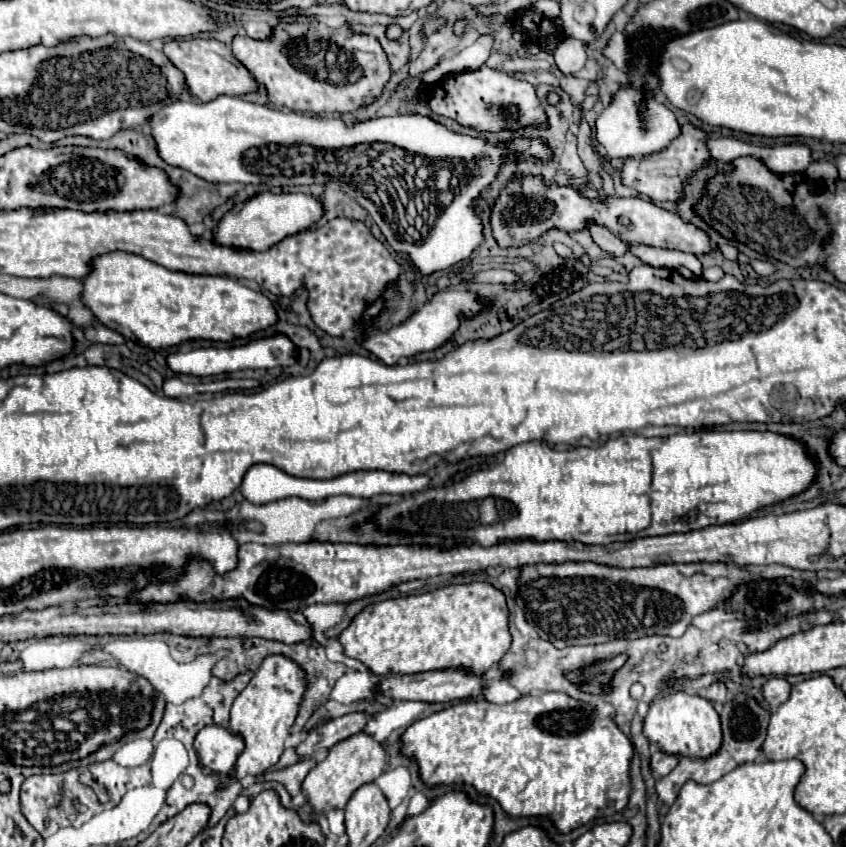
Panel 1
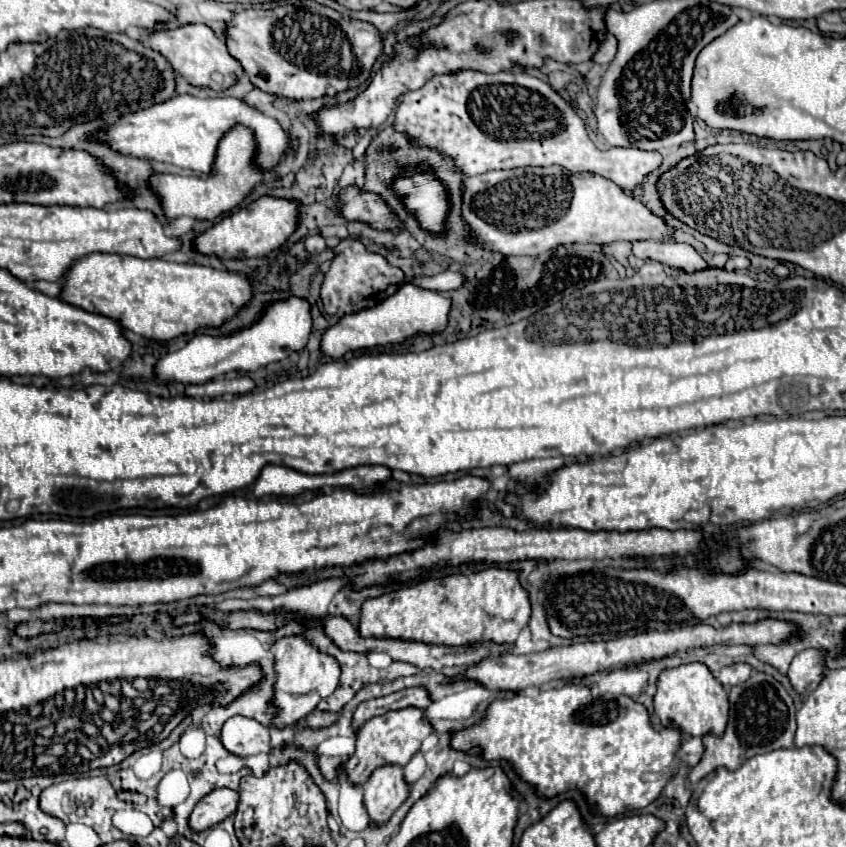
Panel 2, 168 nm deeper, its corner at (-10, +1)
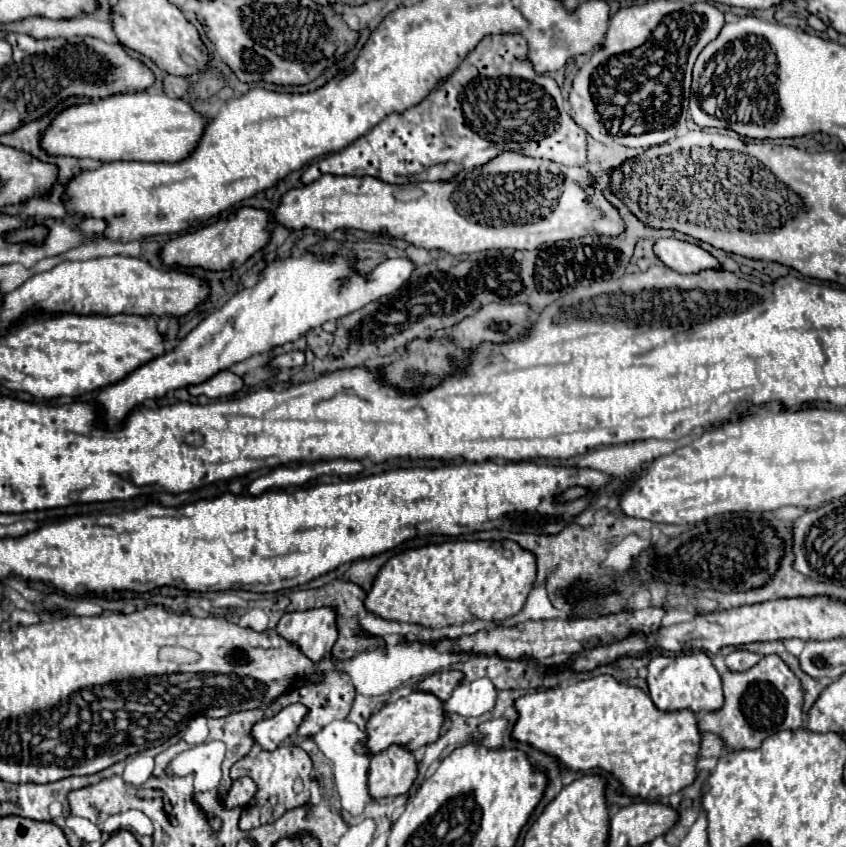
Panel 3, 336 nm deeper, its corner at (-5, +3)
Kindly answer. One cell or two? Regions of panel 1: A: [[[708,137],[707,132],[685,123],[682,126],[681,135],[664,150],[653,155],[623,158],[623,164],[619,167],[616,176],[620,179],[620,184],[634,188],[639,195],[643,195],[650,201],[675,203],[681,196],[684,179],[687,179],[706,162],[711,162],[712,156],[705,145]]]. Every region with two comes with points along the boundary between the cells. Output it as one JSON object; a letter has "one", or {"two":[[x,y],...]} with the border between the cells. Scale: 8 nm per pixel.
{"A":"one"}

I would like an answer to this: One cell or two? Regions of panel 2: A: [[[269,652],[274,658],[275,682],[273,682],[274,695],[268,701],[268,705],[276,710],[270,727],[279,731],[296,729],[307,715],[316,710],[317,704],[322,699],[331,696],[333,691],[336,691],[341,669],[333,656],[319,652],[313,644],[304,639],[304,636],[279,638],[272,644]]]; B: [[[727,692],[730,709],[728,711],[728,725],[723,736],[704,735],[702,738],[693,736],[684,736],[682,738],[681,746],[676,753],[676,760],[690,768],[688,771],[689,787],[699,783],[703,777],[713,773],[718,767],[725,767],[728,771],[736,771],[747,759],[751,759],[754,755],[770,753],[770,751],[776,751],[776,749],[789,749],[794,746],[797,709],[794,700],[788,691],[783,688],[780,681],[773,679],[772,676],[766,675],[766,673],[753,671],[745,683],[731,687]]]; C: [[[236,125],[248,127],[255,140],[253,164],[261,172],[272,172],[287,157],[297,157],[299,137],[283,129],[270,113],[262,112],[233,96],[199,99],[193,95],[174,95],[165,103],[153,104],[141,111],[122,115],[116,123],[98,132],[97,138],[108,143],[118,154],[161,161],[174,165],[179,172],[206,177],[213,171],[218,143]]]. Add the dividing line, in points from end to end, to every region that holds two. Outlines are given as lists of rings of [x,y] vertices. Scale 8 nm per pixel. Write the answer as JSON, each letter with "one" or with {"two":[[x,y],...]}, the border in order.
{"A":"one","B":{"two":[[702,738],[703,750],[700,759],[690,768]]},"C":"one"}

